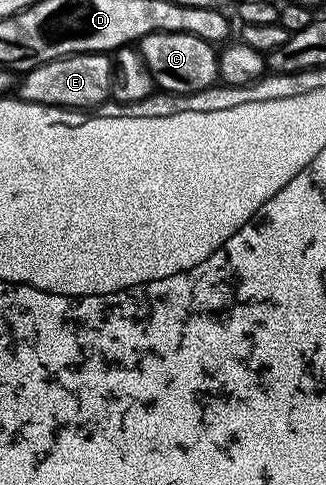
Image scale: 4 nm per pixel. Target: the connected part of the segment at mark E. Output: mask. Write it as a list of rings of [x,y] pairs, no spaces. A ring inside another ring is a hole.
[[[106,53],[77,54],[68,58],[59,58],[57,61],[49,61],[26,71],[22,82],[20,79],[17,92],[20,99],[25,102],[57,106],[63,109],[93,110],[110,99],[111,66],[112,59]]]

